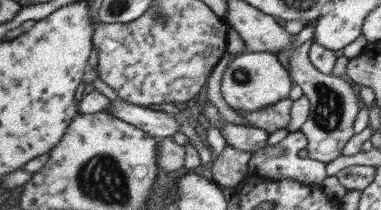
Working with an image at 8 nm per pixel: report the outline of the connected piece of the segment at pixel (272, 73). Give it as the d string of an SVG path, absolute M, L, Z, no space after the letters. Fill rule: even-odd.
M245 51L238 57L231 58L231 62L221 76L220 86L220 92L226 104L238 114L251 113L287 98L292 83L289 74L275 54L268 51Z

